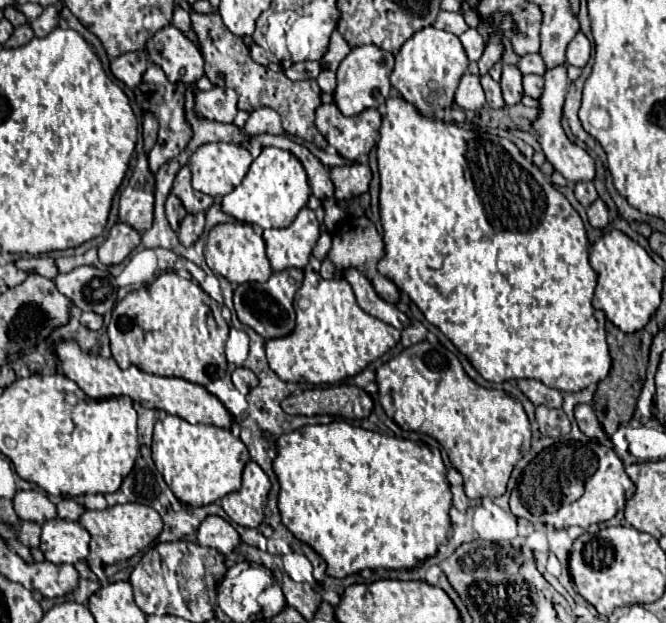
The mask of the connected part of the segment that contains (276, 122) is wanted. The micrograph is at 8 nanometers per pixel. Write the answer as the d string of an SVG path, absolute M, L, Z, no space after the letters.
M257 108L249 114L249 120L245 124L245 132L249 136L259 136L259 134L283 134L281 118L273 108Z

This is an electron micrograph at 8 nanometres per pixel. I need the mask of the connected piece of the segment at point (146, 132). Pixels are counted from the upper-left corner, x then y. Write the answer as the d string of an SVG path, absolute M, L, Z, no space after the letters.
M147 112L147 114L145 114L145 118L143 118L143 138L145 138L145 152L149 152L149 150L153 148L153 144L157 142L157 128L159 128L159 124L157 124L157 118L155 118L151 112Z

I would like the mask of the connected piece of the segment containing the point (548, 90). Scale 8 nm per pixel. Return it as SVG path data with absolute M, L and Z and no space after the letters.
M557 66L549 72L545 72L545 88L543 94L539 98L539 114L535 116L535 120L531 122L537 142L543 150L543 154L547 156L547 160L553 164L553 168L557 172L561 172L569 182L581 182L581 180L593 180L595 176L595 162L593 158L579 148L577 144L573 144L563 126L561 126L561 118L563 118L563 104L565 104L565 96L567 96L567 66Z

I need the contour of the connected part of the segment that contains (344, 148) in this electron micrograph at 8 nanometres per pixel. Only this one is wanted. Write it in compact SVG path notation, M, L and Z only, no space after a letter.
M321 104L317 108L317 130L345 158L355 162L361 154L369 154L379 138L381 114L367 108L357 116L343 116L337 104Z

